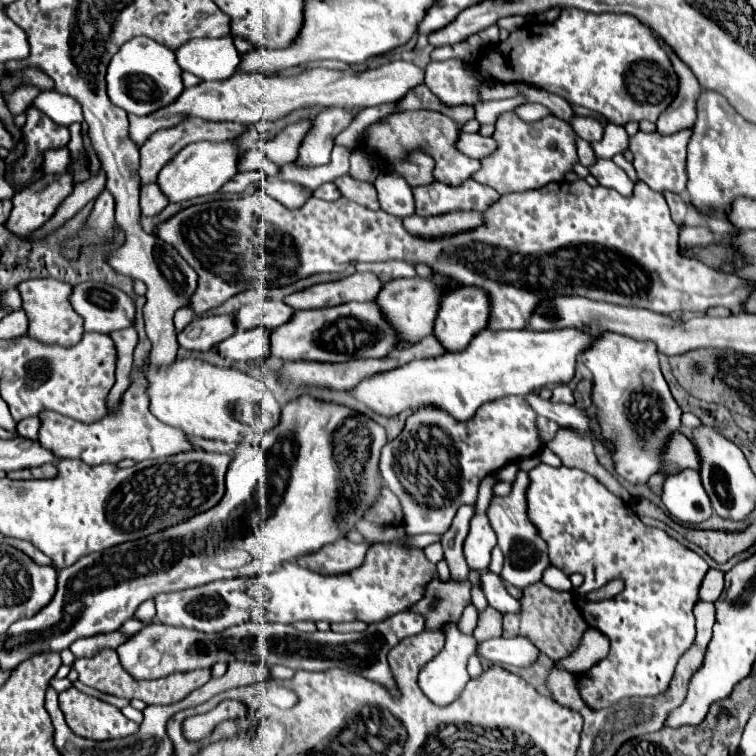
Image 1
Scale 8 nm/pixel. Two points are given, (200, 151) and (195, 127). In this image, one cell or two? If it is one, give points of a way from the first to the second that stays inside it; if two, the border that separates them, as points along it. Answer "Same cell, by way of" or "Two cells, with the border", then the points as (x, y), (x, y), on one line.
Two cells, with the border (156, 182), (158, 173), (185, 146), (200, 141), (224, 142), (228, 139), (235, 139)

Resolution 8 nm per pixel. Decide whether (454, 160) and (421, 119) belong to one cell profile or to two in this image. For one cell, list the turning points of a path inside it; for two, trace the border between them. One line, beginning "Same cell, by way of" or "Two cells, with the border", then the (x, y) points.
Same cell, by way of (436, 146)

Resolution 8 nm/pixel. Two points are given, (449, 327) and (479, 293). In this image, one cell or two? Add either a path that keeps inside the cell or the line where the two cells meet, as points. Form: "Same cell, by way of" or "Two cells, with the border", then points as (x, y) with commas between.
Same cell, by way of (459, 309), (474, 307)

